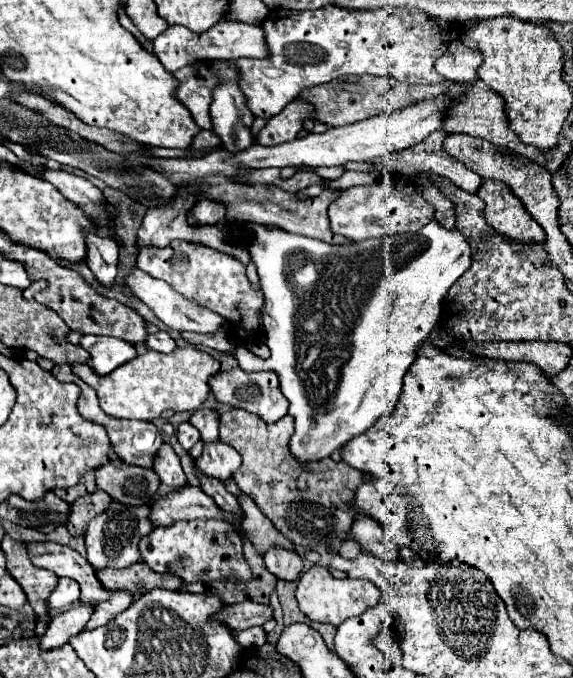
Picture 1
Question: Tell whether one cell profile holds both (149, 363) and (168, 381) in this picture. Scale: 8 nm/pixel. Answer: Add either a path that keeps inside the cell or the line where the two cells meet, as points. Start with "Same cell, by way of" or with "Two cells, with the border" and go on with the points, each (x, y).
Same cell, by way of (164, 369)

